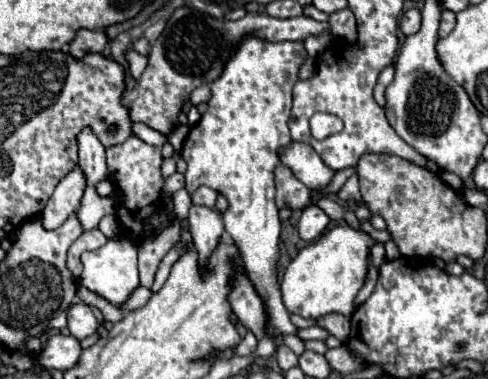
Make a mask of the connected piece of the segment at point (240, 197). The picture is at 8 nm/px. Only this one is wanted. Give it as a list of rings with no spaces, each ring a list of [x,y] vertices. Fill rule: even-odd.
[[[246,38],[236,54],[228,60],[222,76],[210,84],[212,98],[208,102],[206,114],[200,122],[190,130],[180,156],[186,160],[188,168],[184,172],[188,192],[194,192],[201,185],[210,186],[216,192],[224,194],[230,202],[228,210],[222,214],[226,232],[232,236],[246,276],[254,284],[258,296],[266,308],[266,334],[276,336],[276,328],[282,334],[296,334],[296,326],[290,322],[290,314],[282,304],[280,298],[280,284],[278,284],[278,258],[280,258],[280,230],[282,222],[278,218],[278,208],[274,204],[274,168],[280,164],[278,148],[290,142],[288,130],[288,116],[292,108],[292,86],[298,82],[298,68],[306,58],[306,50],[302,42],[266,42],[260,38]]]

